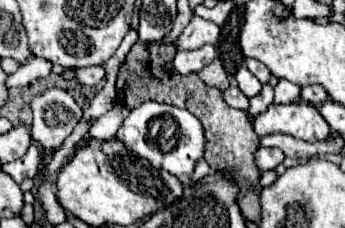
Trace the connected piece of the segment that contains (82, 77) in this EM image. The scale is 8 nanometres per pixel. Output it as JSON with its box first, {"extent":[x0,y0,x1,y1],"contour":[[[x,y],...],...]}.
{"extent":[76,67,104,85],"contour":[[[84,67],[76,71],[76,81],[82,85],[98,85],[104,79],[104,67]]]}

